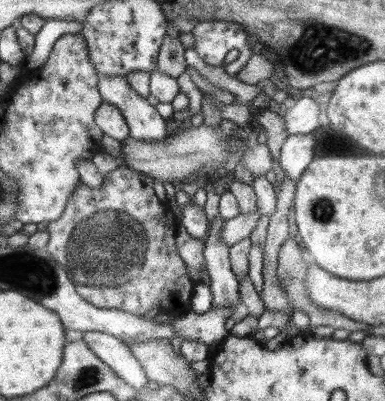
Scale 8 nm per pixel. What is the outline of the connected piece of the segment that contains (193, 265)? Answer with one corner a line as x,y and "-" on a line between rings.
177,222
177,236
175,244
177,252
185,263
188,275
193,282
201,282
206,273
203,240
193,238
185,227

